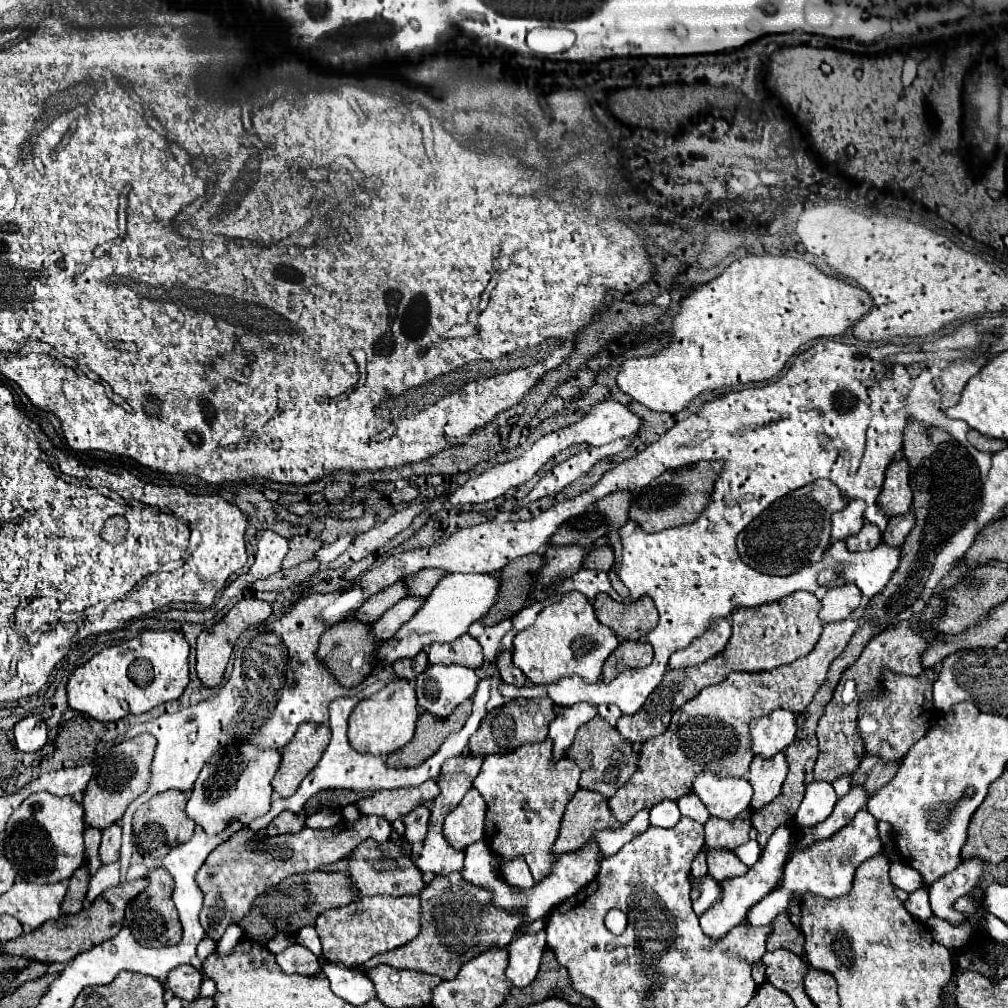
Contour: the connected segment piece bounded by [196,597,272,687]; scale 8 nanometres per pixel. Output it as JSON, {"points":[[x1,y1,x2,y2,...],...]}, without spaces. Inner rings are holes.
{"points":[[242,599,238,601,226,615,222,621,218,621,210,631,204,631,198,635,198,641,196,641,196,675,198,679,206,685,206,687,216,687,220,685,222,681,222,675,226,671,226,665,228,665,228,659,232,655,232,647,236,643,236,639,240,637,242,631,246,631,250,625,260,625,264,623,272,613,272,607,270,603,266,601,260,601,260,599]]}

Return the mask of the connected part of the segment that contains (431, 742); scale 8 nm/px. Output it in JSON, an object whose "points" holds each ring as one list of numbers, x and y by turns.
{"points":[[472,699,458,705,454,713,448,717,436,717,426,711,420,713,416,721,414,739,406,743,402,749,390,753,386,757,386,763,390,767,418,767,422,761,426,761,438,751,446,735,456,733,466,723,470,711,472,711]]}

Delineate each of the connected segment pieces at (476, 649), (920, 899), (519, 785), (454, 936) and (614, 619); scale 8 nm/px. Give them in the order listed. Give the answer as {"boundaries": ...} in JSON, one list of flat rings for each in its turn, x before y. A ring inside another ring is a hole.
{"boundaries":[[[466,633,466,635,458,637,458,641,452,641,452,643,430,645,428,661,430,663,444,663,444,665,456,663,456,665,478,669,484,661,484,655,482,655,480,643]],[[918,889,918,891,910,893,908,903,906,903,906,911,908,911,916,921,924,921,926,917,932,915,932,909,930,909,930,901,928,901,926,889]],[[546,739,542,743,530,743,522,745,510,753,504,755,488,755,482,763,482,769,478,777,474,779,474,787,480,791,488,805,486,821,484,821,484,841,504,861,512,861,516,857,524,857,524,861,530,867,530,873,534,881,542,881,546,873,552,873,552,865,556,863,556,855,552,853,554,841,560,831,560,821,564,815,564,809,568,801,574,797,578,791,578,779,580,779,580,769,568,761,566,757,552,761,552,741]],[[460,873,434,877,420,893,420,903,422,929,418,937,410,941,410,945,402,945,402,949,372,957,366,965,360,965,358,969,364,971,386,963,394,969,416,969,422,973,438,975,440,979,454,979,460,971,460,965,474,959,476,955,486,953,494,947,508,947,510,941,514,941,516,929,522,925,522,915,518,911,508,911,494,905,490,891,464,881]],[[600,593,594,599,594,613,596,619,614,629,620,639,638,641,658,625,658,611,650,597,642,597,636,603,624,605]]]}

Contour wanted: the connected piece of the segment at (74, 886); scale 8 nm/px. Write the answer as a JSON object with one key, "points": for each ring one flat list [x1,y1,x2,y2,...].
{"points":[[82,865,82,867,70,877,66,901,62,903,62,913,64,913,64,915,72,915,72,913,78,913,78,911,82,909,82,901,84,901,86,891,88,891,88,881,90,881,90,873,88,873,88,869]]}

